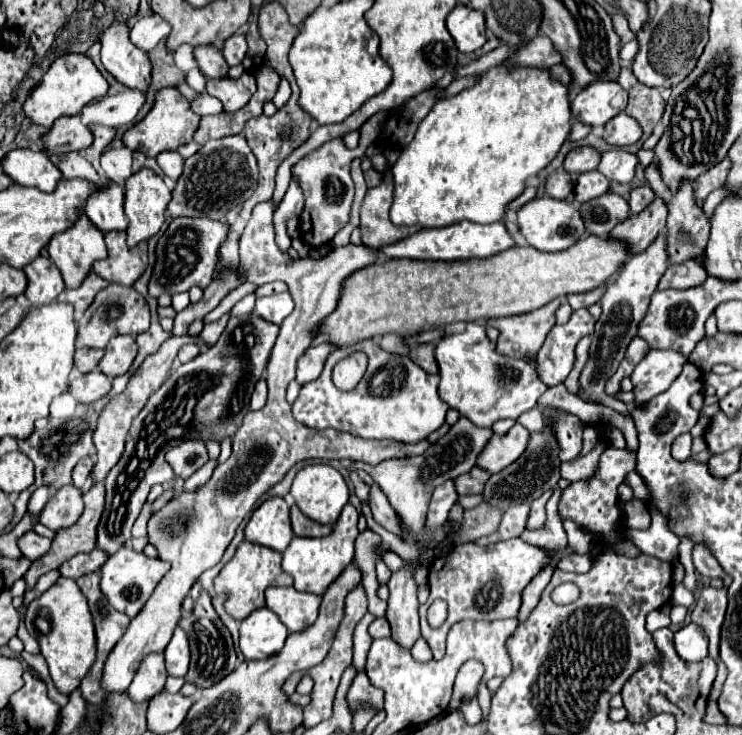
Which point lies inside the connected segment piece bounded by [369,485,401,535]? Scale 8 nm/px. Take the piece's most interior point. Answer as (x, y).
(380, 507)

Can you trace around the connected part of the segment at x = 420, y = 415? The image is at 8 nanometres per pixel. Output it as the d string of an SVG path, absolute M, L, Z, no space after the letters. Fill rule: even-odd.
M365 339L365 341L359 341L351 347L337 347L327 357L323 373L319 375L319 379L305 383L301 387L301 393L299 393L297 401L293 403L293 417L299 423L305 423L307 427L313 427L313 429L331 427L331 429L345 431L345 433L351 433L351 435L363 437L363 439L389 439L389 441L399 441L399 443L419 443L419 441L427 439L435 429L439 429L445 423L445 413L449 407L447 407L447 403L443 403L439 399L437 385L439 385L439 375L425 373L407 355L395 355L395 353L383 351L375 339ZM353 351L367 353L367 357L369 357L367 371L353 391L339 391L331 381L331 363L341 361L345 355L349 355Z

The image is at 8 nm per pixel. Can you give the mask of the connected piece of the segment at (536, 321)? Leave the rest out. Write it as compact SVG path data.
M553 299L551 303L523 313L523 315L511 315L501 319L489 319L487 325L499 329L499 341L497 351L523 357L525 353L537 353L555 325L555 311L559 309L561 299Z

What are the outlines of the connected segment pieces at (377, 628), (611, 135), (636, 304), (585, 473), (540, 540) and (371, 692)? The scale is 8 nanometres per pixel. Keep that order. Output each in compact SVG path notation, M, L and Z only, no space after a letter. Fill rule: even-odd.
M385 617L375 619L375 621L369 625L369 635L371 635L373 639L389 637L389 635L391 635L391 631L389 631L389 623L387 623L387 619L385 619Z
M619 113L615 119L611 119L611 123L605 125L605 133L603 139L609 145L617 145L617 147L625 147L625 145L633 145L635 141L641 139L641 127L639 123L629 117L627 113Z
M661 233L643 253L633 255L625 261L625 265L619 269L615 281L611 285L607 285L607 291L601 299L601 307L603 307L603 315L595 325L595 335L591 341L591 349L589 349L589 361L587 367L583 369L581 375L581 387L583 387L583 395L581 399L585 401L601 401L603 405L629 413L629 407L625 407L623 403L619 403L617 399L605 395L603 387L605 381L617 371L617 365L621 363L625 349L629 345L629 341L637 335L637 325L643 319L643 313L647 313L649 307L649 299L657 289L657 283L663 275L663 271L669 267L669 255L667 255L667 239L665 233Z
M599 441L597 447L581 457L581 459L575 459L575 461L562 462L560 465L560 474L563 479L569 479L569 481L581 481L581 479L589 479L599 463L599 455L603 453L605 449L605 441Z
M553 489L551 499L547 501L547 523L539 531L525 531L521 535L523 541L533 543L533 547L539 547L549 553L561 553L567 547L567 533L563 529L561 519L557 517L557 503L561 497L561 489Z
M359 671L347 691L347 705L351 715L355 715L359 709L365 709L365 707L373 711L381 711L383 703L385 703L385 691L371 685L365 671Z

